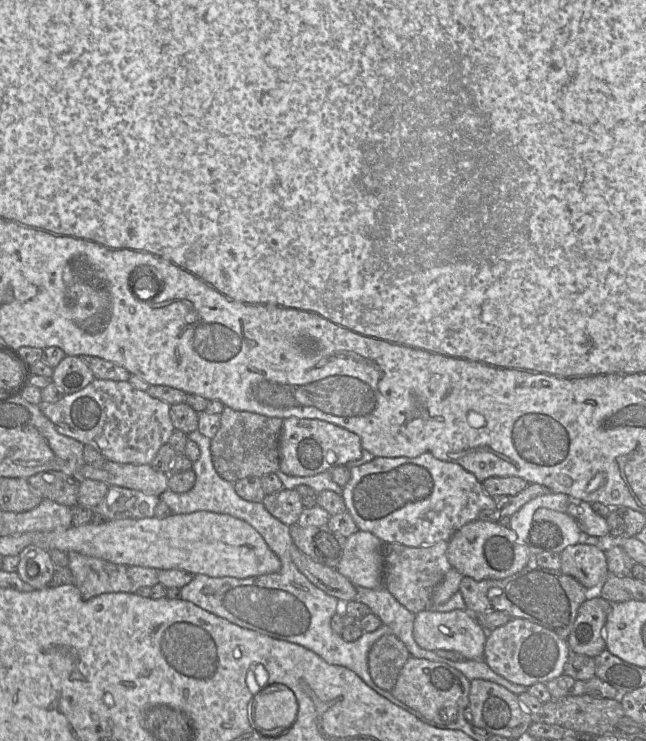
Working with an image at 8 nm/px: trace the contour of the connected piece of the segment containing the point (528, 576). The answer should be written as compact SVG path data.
M530 563L518 573L504 579L473 580L463 576L459 592L465 601L466 610L474 616L491 611L503 611L511 618L529 620L567 640L579 607L593 591L559 570L542 568Z

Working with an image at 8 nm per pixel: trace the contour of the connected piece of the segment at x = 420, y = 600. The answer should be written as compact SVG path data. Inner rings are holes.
M448 541L430 546L409 547L399 543L384 543L383 586L413 614L429 609L434 588L452 568L447 559Z

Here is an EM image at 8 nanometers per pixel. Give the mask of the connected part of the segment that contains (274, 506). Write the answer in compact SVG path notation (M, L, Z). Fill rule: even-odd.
M282 489L266 495L262 501L265 508L287 526L297 523L304 506L302 496L296 489Z

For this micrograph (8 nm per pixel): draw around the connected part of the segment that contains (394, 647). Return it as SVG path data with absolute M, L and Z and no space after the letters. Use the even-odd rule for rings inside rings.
M389 632L381 636L370 648L367 658L373 682L390 692L409 657L406 646L395 634Z

